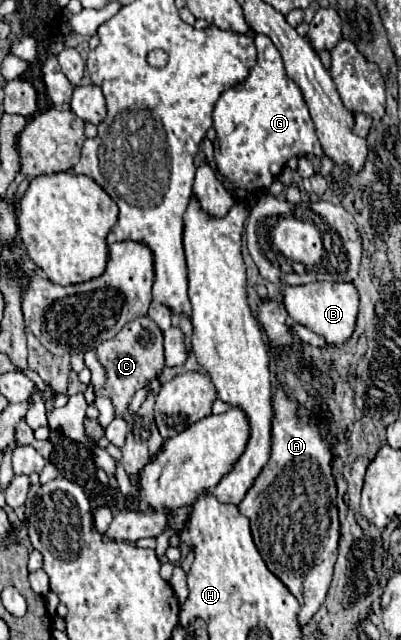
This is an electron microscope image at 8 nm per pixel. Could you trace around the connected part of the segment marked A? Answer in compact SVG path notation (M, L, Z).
M280 389L274 391L272 399L274 407L274 423L272 423L272 455L250 491L246 493L244 501L238 505L238 511L248 517L250 531L254 537L254 543L266 563L266 567L290 589L290 593L300 601L302 609L298 613L300 623L308 623L314 613L320 609L320 605L326 599L330 581L332 581L332 569L338 555L338 537L340 537L340 521L338 521L338 509L336 509L336 483L332 481L332 435L324 433L326 429L316 427L314 421L296 421L296 405L280 393Z

